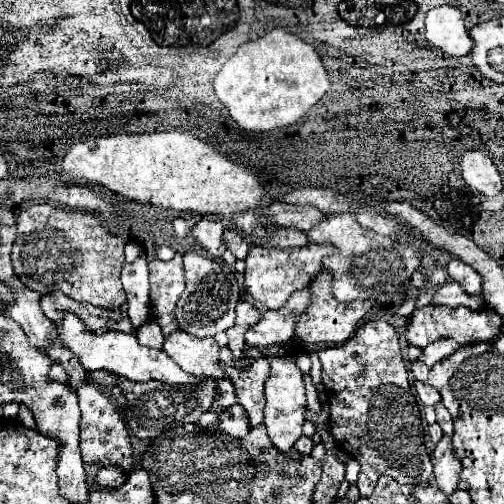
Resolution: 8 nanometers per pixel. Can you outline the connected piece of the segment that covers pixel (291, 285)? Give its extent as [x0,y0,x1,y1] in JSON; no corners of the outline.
[246,244,324,310]

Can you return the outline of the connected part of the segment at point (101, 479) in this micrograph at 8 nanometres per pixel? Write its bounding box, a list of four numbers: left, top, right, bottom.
[96,466,126,488]

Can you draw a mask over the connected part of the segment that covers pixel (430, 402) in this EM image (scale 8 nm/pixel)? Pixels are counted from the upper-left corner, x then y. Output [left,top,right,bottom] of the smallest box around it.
[414,382,440,406]

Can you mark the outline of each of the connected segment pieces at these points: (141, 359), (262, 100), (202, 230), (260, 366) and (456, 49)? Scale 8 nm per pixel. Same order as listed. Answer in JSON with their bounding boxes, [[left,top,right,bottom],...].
[[54,312,200,384],[204,28,330,132],[192,218,226,258],[232,356,270,426],[426,4,472,56]]

